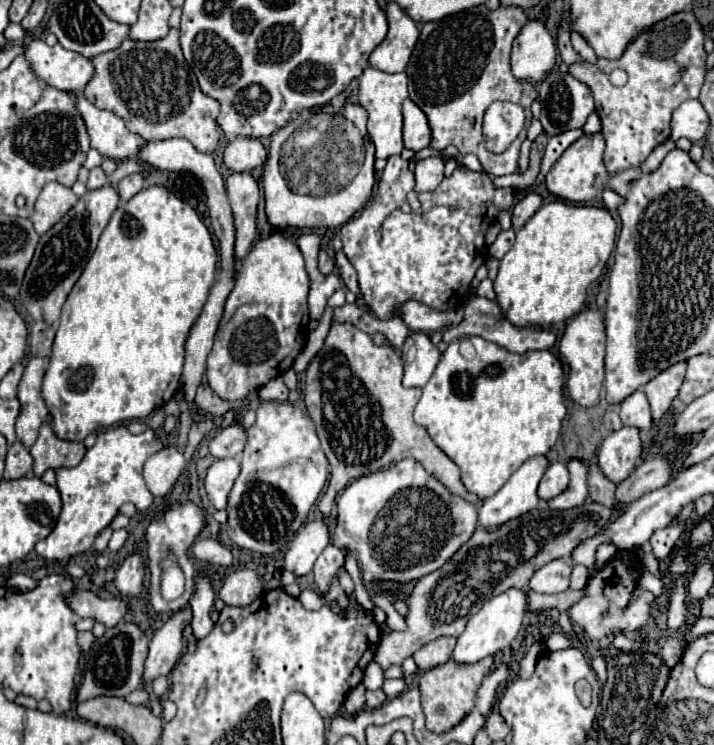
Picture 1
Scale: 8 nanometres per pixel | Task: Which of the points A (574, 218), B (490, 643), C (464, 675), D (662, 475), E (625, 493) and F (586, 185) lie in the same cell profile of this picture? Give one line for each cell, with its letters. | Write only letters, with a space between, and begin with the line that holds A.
A
B
C
D E
F

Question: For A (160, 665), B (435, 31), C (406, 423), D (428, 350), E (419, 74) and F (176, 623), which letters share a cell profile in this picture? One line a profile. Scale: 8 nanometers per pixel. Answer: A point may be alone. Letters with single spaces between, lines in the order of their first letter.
A F
B E
C
D

